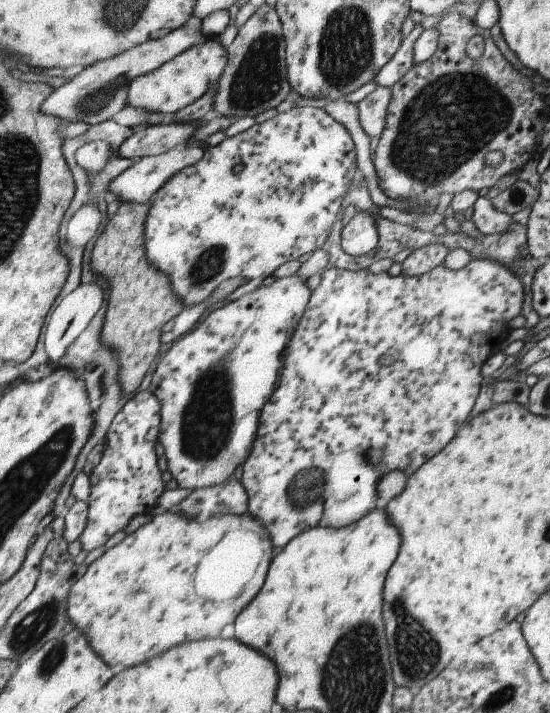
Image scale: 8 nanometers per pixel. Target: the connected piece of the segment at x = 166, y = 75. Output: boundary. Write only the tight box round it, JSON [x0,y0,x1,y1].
[126,39,227,118]

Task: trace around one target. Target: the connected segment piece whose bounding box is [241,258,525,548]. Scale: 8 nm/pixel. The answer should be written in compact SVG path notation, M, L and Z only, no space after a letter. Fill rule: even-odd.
M488 258L470 260L459 270L449 269L442 264L420 276L400 274L393 277L386 271L371 273L368 268L324 269L321 276L320 285L311 292L306 310L290 342L286 344L280 384L276 386L270 400L261 410L252 450L242 466L241 482L248 494L247 512L266 528L274 548L284 548L296 535L314 526L342 528L358 522L368 512L376 510L379 502L378 484L384 474L392 470L400 470L409 477L416 472L417 468L428 462L429 458L436 456L445 446L448 446L466 422L478 398L481 382L486 379L482 376L484 361L501 350L503 341L512 330L511 320L522 315L525 297L522 280L515 272L512 272L508 266L504 266L504 262L496 262Z

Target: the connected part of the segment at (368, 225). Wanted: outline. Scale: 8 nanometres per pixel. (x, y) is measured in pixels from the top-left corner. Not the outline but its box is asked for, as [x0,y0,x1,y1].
[340,210,379,257]

